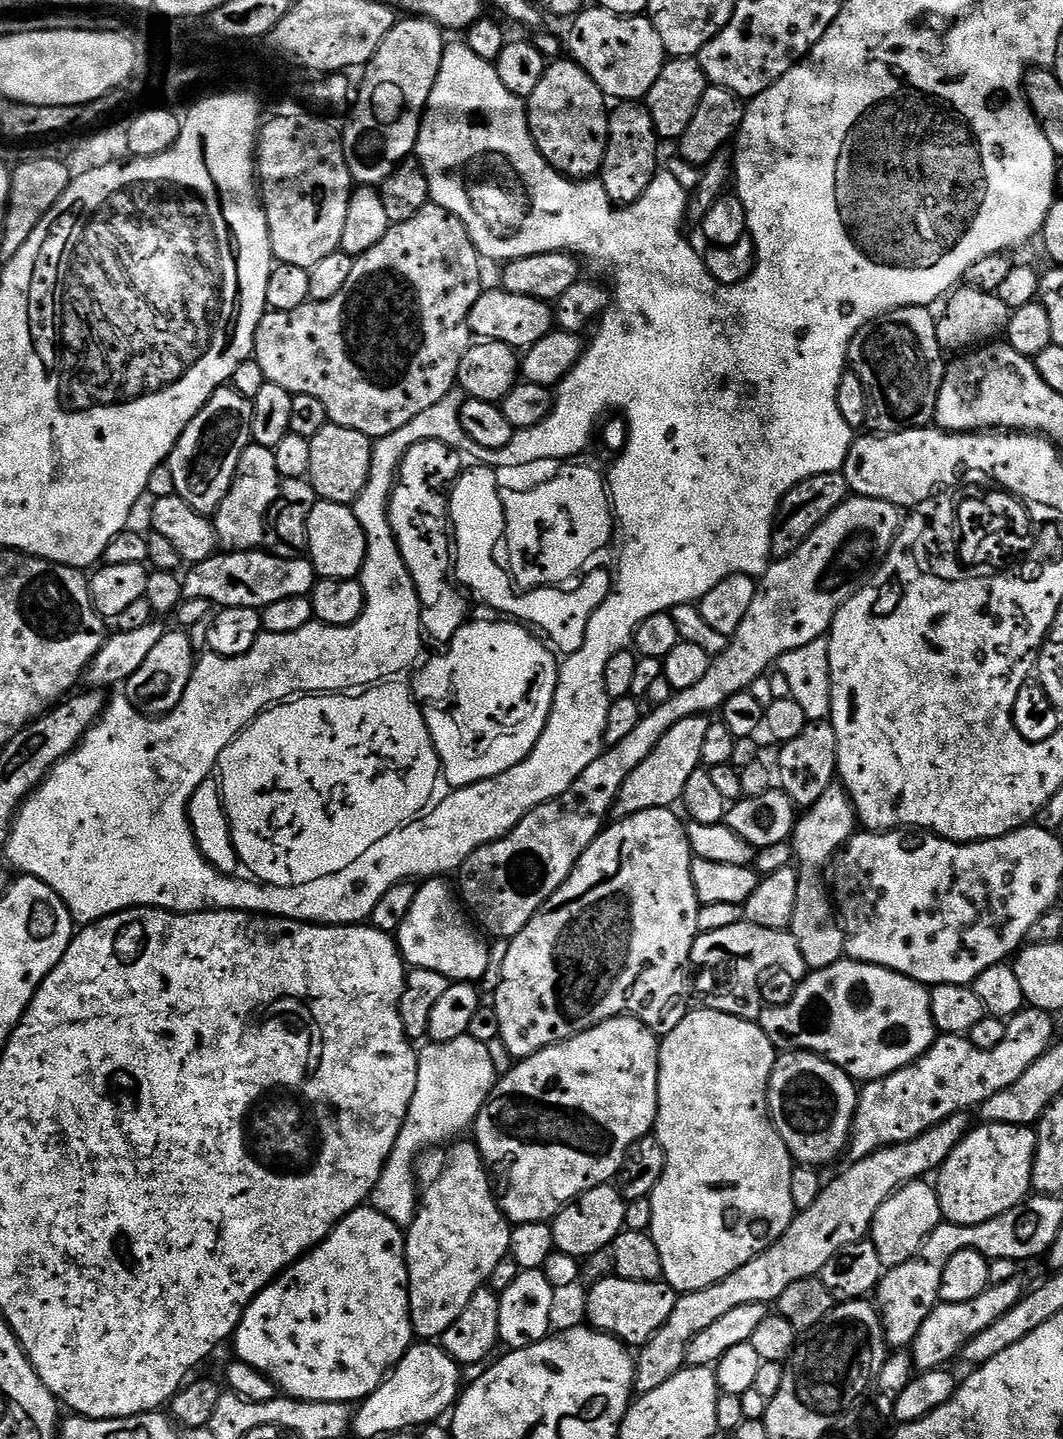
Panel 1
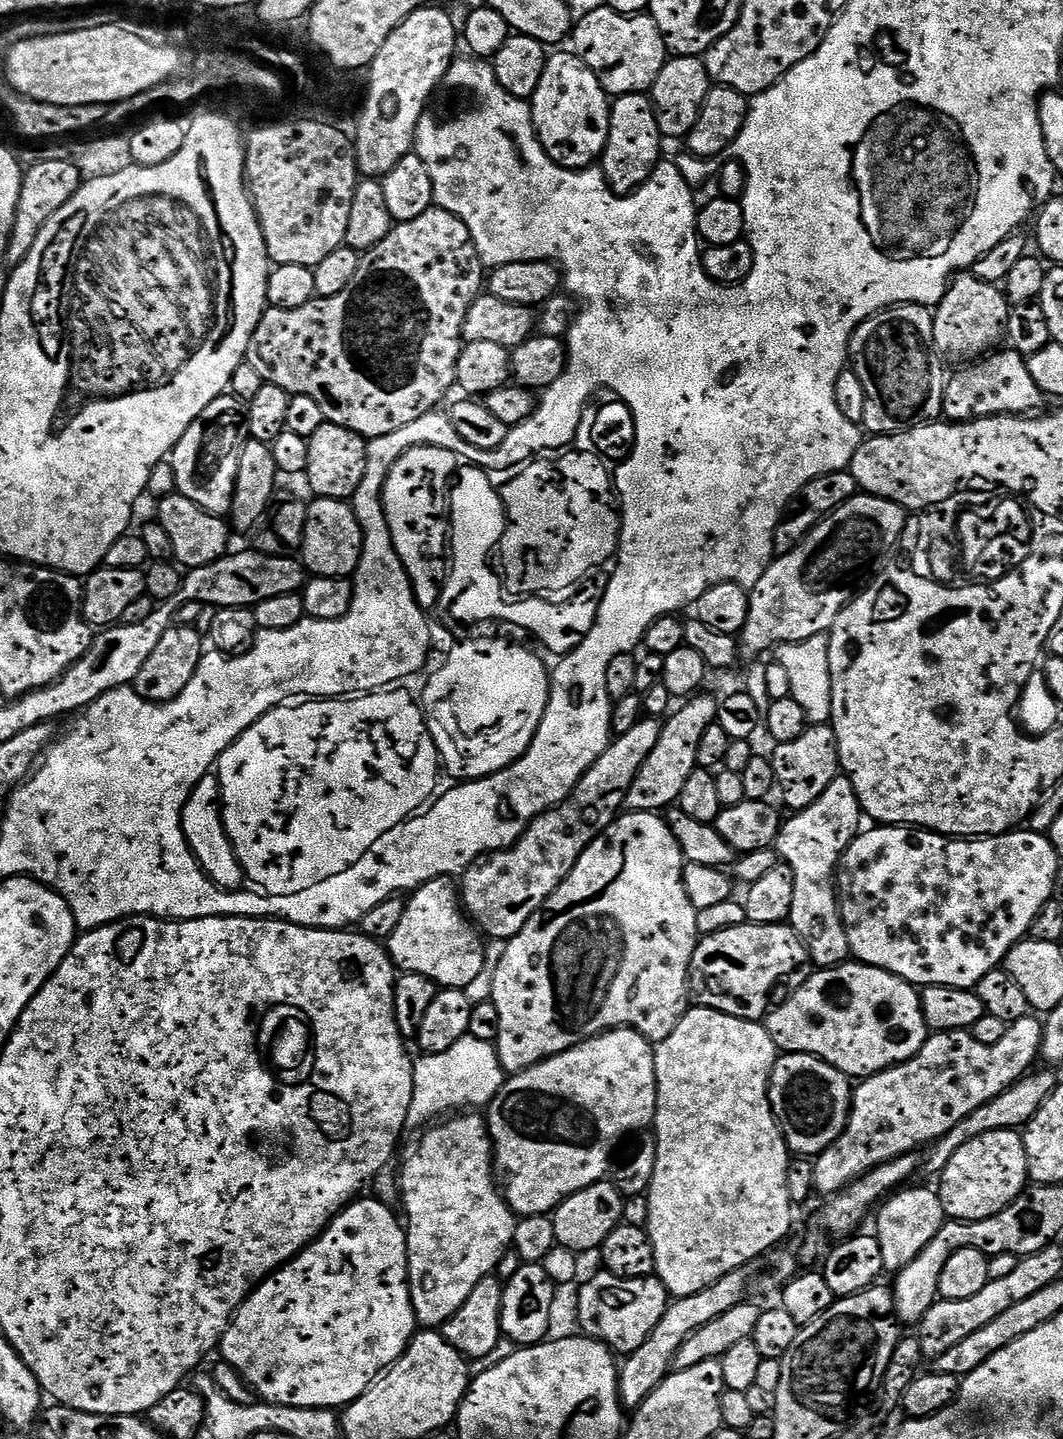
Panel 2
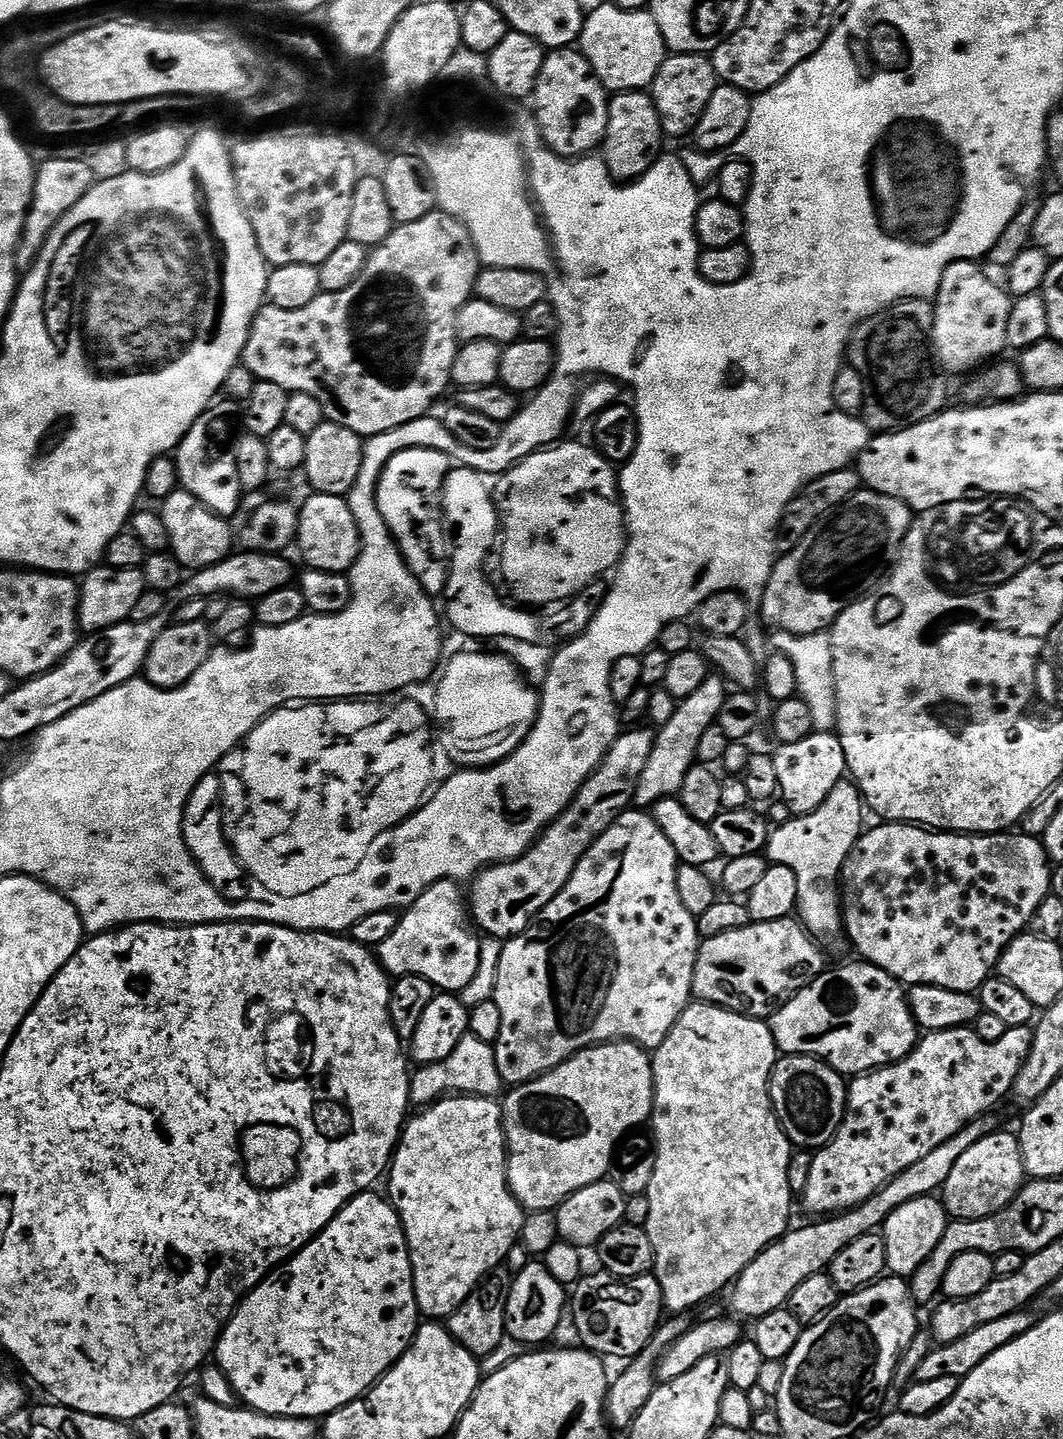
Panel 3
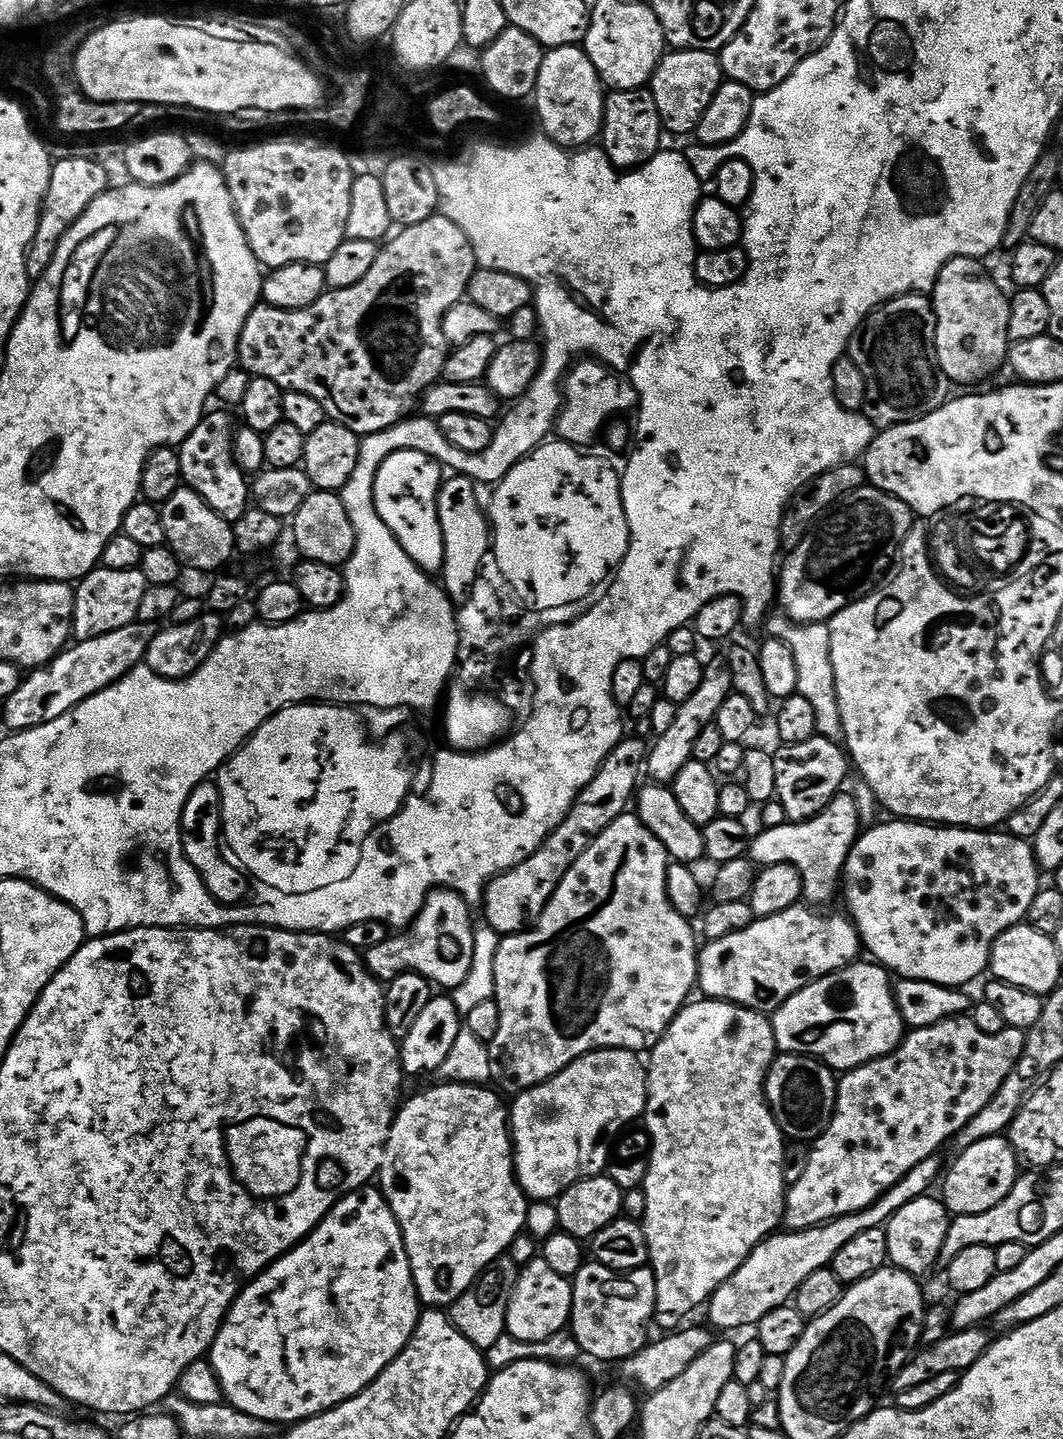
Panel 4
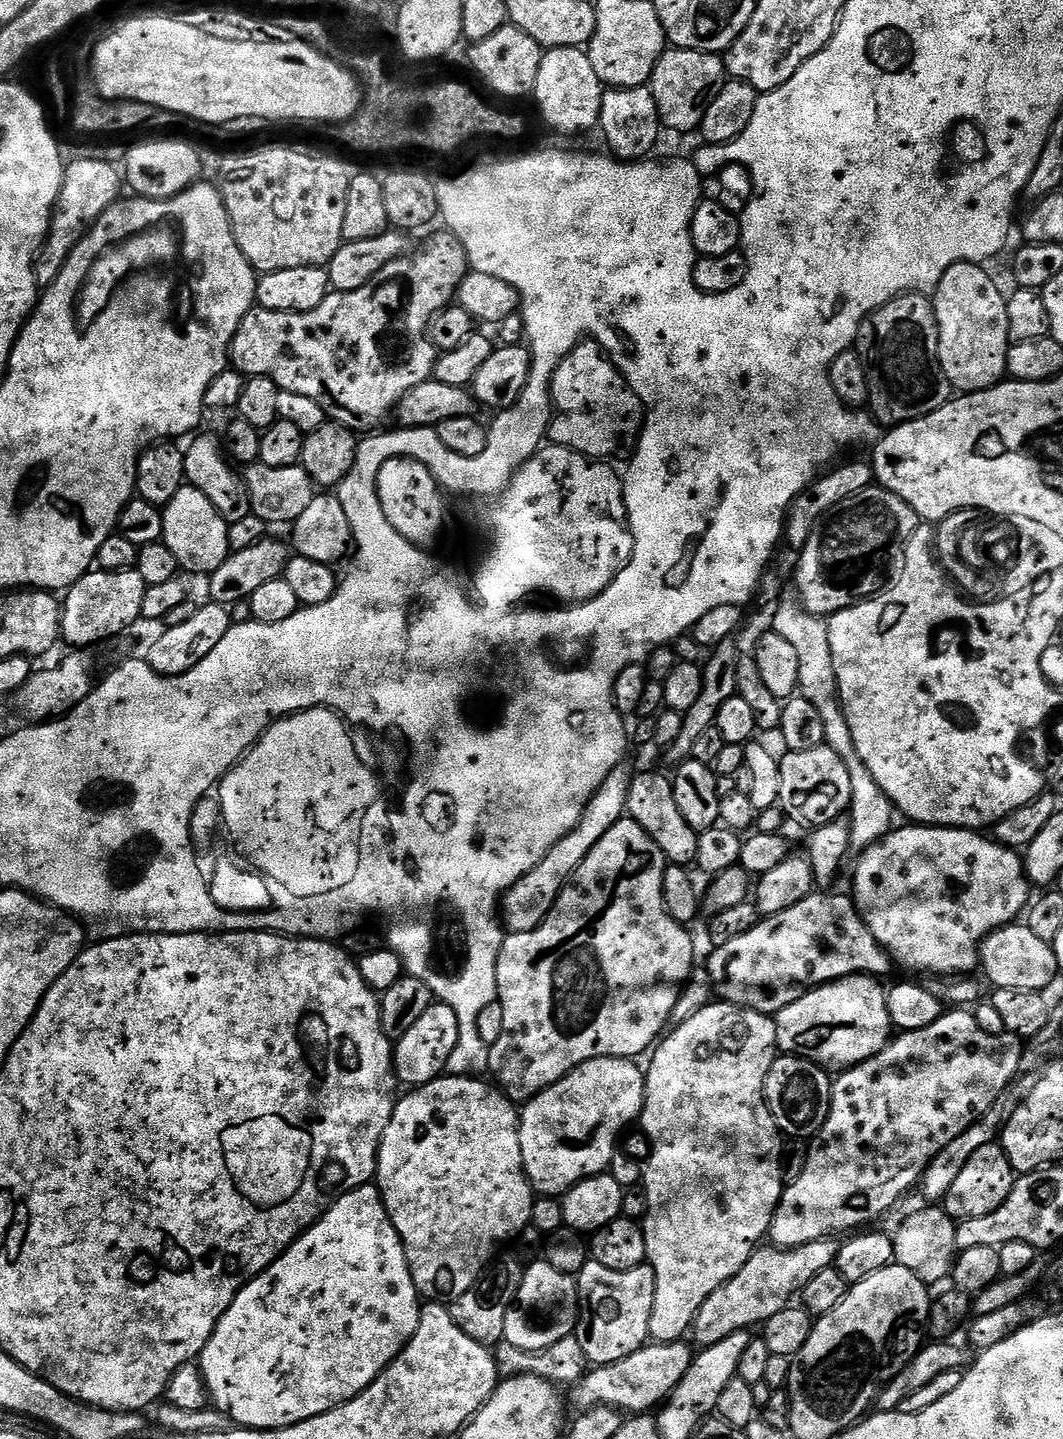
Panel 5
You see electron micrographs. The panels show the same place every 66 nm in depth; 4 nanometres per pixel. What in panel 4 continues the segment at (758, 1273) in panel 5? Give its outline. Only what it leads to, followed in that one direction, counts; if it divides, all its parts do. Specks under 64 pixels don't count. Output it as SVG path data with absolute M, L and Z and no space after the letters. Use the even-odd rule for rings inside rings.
M933 1158L918 1162L918 1166L914 1166L914 1170L906 1174L906 1178L902 1178L894 1187L886 1190L886 1194L882 1194L870 1207L858 1214L829 1220L827 1224L804 1228L801 1232L784 1230L769 1236L749 1254L746 1262L742 1262L740 1269L729 1280L718 1286L706 1305L707 1323L713 1329L721 1328L724 1331L721 1333L732 1334L728 1332L735 1328L751 1329L759 1320L766 1318L770 1310L785 1307L795 1297L798 1286L802 1286L802 1282L806 1282L806 1278L810 1278L814 1270L822 1270L831 1265L834 1254L838 1254L842 1246L847 1246L853 1238L858 1238L858 1234L866 1230L884 1228L891 1216L902 1210L902 1206L914 1202L919 1196L929 1195L933 1191L932 1183L936 1179L939 1181L942 1176L938 1161L939 1159Z

